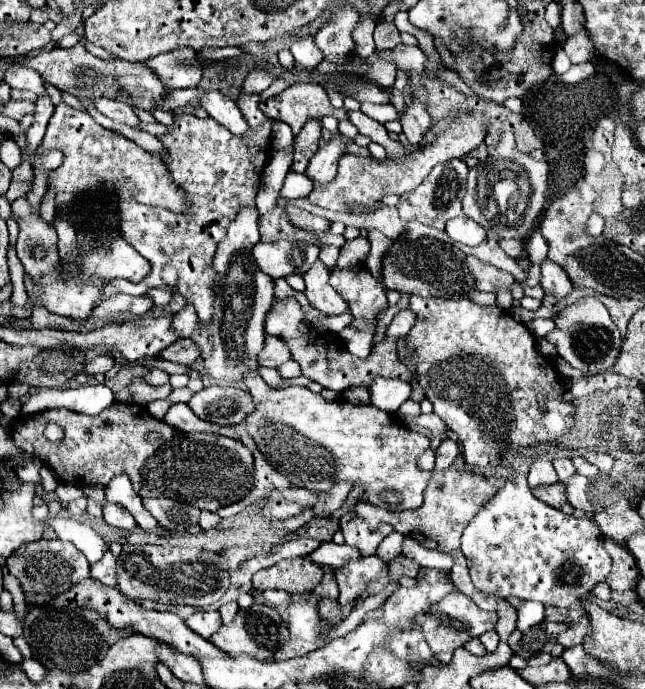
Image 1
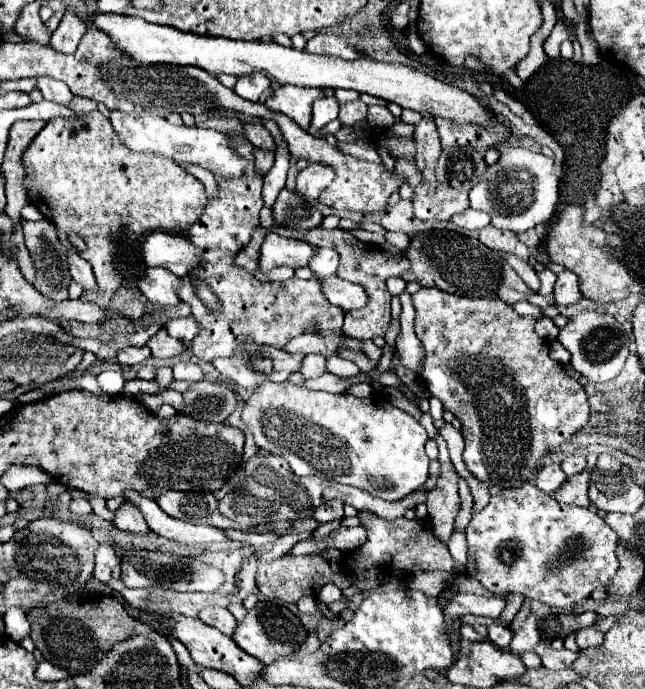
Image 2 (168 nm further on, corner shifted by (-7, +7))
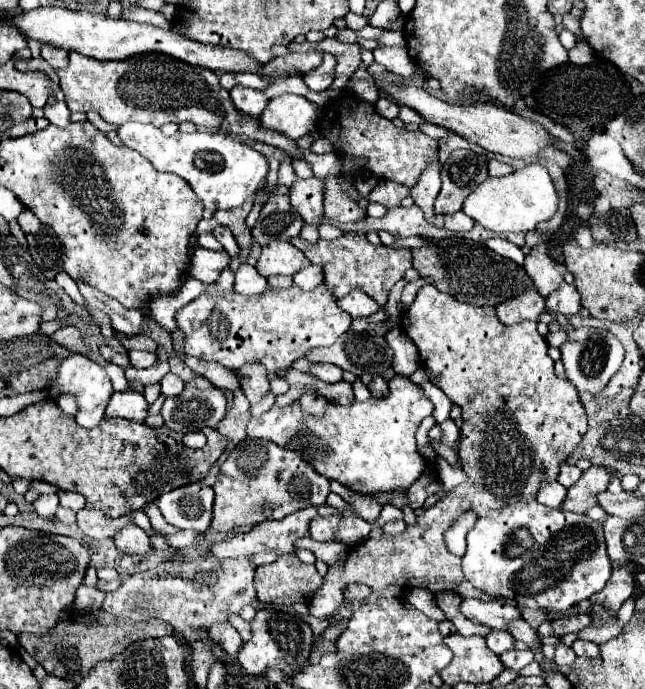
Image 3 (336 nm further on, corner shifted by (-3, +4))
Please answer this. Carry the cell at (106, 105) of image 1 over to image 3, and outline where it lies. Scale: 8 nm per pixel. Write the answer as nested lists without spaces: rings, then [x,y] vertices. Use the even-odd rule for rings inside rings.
[[[129,122],[123,124],[117,134],[125,146],[143,154],[159,172],[173,172],[187,180],[201,204],[211,212],[243,206],[243,202],[265,184],[265,176],[269,172],[269,164],[263,154],[223,132],[213,134],[197,130],[193,134],[177,132],[173,136],[165,136],[151,124]]]

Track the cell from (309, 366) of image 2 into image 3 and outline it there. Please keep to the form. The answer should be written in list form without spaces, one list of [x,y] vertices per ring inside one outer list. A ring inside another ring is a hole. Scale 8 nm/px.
[[[313,364],[309,372],[325,382],[341,382],[343,380],[343,370],[339,370],[339,366],[331,366],[331,364]]]

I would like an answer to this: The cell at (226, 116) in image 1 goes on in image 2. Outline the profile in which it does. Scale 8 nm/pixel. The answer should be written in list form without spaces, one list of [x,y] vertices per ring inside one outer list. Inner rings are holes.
[[[243,123],[243,129],[245,129],[245,137],[247,137],[255,147],[275,151],[275,141],[273,141],[271,133],[269,133],[261,123]]]

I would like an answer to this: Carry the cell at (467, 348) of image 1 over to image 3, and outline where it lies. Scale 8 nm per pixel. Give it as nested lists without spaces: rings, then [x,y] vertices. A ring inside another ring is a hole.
[[[425,284],[419,288],[413,304],[403,312],[401,326],[405,334],[415,342],[427,372],[437,378],[437,386],[449,396],[453,404],[463,408],[459,458],[463,470],[467,472],[467,482],[453,488],[439,502],[427,508],[423,516],[419,516],[413,526],[407,526],[403,534],[385,534],[379,540],[369,538],[349,552],[347,562],[341,568],[329,568],[323,578],[323,586],[307,604],[309,614],[315,618],[333,618],[337,608],[343,604],[343,590],[349,584],[365,584],[373,592],[395,584],[403,590],[425,588],[433,594],[455,592],[461,598],[485,598],[487,594],[475,590],[463,576],[461,558],[447,550],[443,534],[457,522],[463,512],[475,512],[481,518],[487,516],[487,512],[503,508],[511,502],[535,498],[541,482],[557,478],[559,466],[569,458],[569,454],[587,432],[587,416],[581,406],[579,394],[569,380],[561,380],[555,376],[553,360],[547,354],[549,346],[537,332],[537,322],[525,320],[515,326],[505,326],[497,320],[495,308],[477,308],[471,304],[463,304],[453,296],[439,292],[433,284]]]

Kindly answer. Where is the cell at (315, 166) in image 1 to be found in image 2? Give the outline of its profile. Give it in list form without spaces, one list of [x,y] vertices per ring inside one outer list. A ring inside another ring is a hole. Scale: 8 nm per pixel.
[[[309,163],[299,175],[297,175],[297,191],[299,195],[317,199],[319,193],[331,185],[331,179],[335,177],[335,171],[327,169],[327,165]]]

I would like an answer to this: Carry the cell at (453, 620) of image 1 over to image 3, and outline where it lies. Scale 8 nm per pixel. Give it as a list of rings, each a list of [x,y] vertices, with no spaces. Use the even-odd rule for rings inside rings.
[[[467,598],[461,602],[461,612],[465,614],[465,618],[477,624],[485,624],[491,630],[507,630],[511,622],[521,618],[521,610],[517,606],[511,606],[499,600],[483,602],[483,600]]]

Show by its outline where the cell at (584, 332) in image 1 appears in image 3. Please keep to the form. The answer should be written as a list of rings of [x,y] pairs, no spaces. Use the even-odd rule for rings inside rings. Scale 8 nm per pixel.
[[[575,328],[569,332],[567,342],[559,348],[561,350],[561,360],[565,366],[565,374],[567,380],[583,394],[597,394],[601,392],[607,382],[611,380],[611,376],[619,370],[621,362],[623,362],[623,346],[621,342],[607,332],[607,344],[605,344],[605,332],[603,330],[595,330],[595,328]]]

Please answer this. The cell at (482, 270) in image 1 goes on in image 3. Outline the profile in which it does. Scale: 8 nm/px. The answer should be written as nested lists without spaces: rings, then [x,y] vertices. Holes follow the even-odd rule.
[[[527,290],[523,296],[507,300],[495,308],[499,322],[515,324],[521,320],[539,320],[539,314],[545,310],[545,298],[537,290]]]

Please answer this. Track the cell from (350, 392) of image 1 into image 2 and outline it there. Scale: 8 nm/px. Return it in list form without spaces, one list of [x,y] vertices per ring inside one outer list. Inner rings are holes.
[[[329,357],[327,359],[327,371],[339,377],[355,377],[359,375],[359,367],[353,361],[345,361],[341,357]]]

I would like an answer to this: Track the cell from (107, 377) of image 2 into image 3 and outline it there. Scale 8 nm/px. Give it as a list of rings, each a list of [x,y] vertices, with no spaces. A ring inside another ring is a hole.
[[[69,354],[61,358],[57,376],[49,384],[49,388],[57,388],[61,394],[73,394],[75,398],[83,394],[87,400],[85,408],[81,410],[97,408],[105,404],[105,400],[109,400],[109,396],[113,394],[111,380],[105,370],[97,362],[81,354]]]

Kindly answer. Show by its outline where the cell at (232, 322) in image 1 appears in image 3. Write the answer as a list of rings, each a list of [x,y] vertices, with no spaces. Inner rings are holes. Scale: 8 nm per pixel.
[[[245,364],[241,370],[235,372],[243,394],[249,398],[251,404],[257,404],[269,392],[267,370],[261,364]]]

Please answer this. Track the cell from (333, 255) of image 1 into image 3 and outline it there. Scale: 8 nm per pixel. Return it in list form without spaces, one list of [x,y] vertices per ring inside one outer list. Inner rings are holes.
[[[311,264],[309,268],[299,270],[293,276],[293,284],[299,286],[301,290],[307,290],[307,292],[315,290],[321,282],[323,282],[323,270],[321,270],[321,266],[315,266],[315,264]]]

